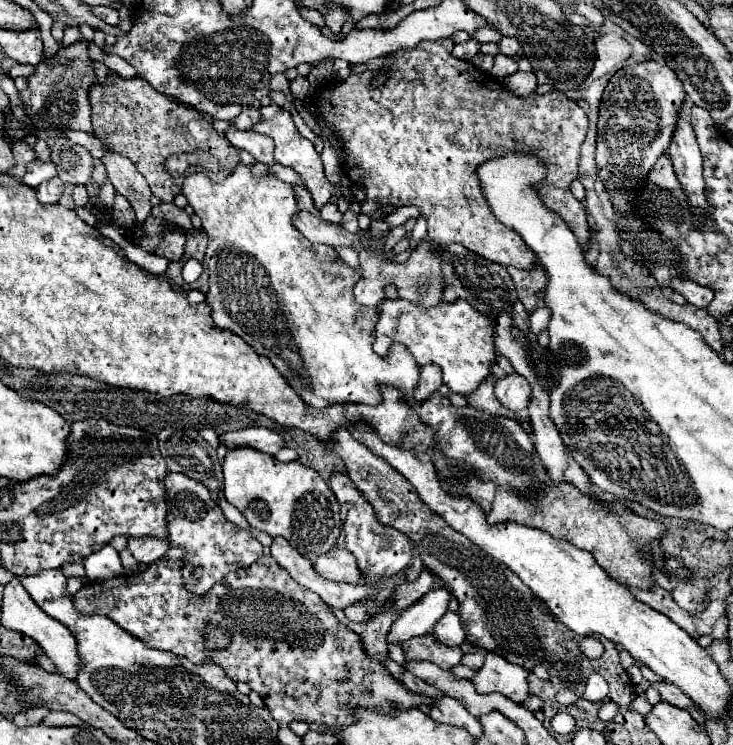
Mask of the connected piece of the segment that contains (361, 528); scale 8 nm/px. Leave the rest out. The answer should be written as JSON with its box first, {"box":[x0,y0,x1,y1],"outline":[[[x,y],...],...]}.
{"box":[328,471,412,581],"outline":[[[334,471],[328,485],[338,499],[340,518],[346,518],[344,519],[344,547],[352,551],[352,555],[356,557],[360,575],[364,575],[364,579],[370,579],[370,581],[382,581],[386,577],[394,577],[400,571],[404,571],[412,563],[408,535],[404,535],[402,531],[396,531],[394,527],[378,523],[372,505],[364,499],[364,495],[356,489],[356,485],[346,473]]]}

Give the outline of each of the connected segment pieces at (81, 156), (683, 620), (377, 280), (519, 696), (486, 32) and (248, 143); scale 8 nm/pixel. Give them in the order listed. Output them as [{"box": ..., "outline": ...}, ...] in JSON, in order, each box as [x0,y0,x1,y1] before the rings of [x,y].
[{"box":[52,137,94,183],"outline":[[[60,137],[52,147],[52,157],[58,169],[58,177],[64,183],[88,183],[92,179],[94,157],[88,153],[86,147],[70,141],[68,137]]]},{"box":[628,585,700,639],"outline":[[[652,585],[648,591],[642,591],[642,589],[636,589],[636,587],[628,587],[630,589],[630,593],[636,597],[636,599],[642,599],[646,605],[650,605],[652,609],[656,609],[656,611],[660,611],[660,613],[664,613],[666,617],[670,617],[676,625],[680,625],[690,637],[694,637],[694,639],[698,639],[700,635],[696,633],[696,627],[694,627],[694,623],[692,623],[692,617],[684,611],[684,609],[680,609],[678,605],[676,605],[676,601],[672,599],[672,595],[666,591],[666,589],[662,589],[660,585]]]},{"box":[354,243,442,307],"outline":[[[420,243],[414,249],[414,255],[408,257],[408,261],[404,263],[396,263],[396,261],[388,261],[384,257],[382,251],[378,253],[368,253],[362,251],[360,253],[360,267],[362,267],[362,277],[360,281],[354,285],[354,297],[360,305],[376,305],[384,299],[384,287],[386,285],[396,285],[398,287],[398,297],[400,299],[408,299],[412,303],[420,303],[424,307],[430,305],[438,305],[442,303],[442,271],[440,271],[440,259],[434,255],[434,249],[430,243]]]},{"box":[472,651,528,703],"outline":[[[488,651],[484,665],[472,677],[476,691],[502,693],[508,699],[522,703],[528,697],[528,673],[522,667],[508,663],[504,657]]]},{"box":[474,27,502,43],"outline":[[[482,27],[474,33],[474,39],[478,39],[480,43],[498,43],[502,39],[500,31],[494,31],[494,27]]]},{"box":[226,125,274,165],"outline":[[[234,125],[228,129],[226,133],[226,139],[238,147],[238,149],[244,149],[248,151],[256,161],[260,163],[266,163],[266,165],[274,165],[274,143],[272,139],[268,139],[266,135],[260,135],[260,133],[254,133],[254,131],[238,131]]]}]

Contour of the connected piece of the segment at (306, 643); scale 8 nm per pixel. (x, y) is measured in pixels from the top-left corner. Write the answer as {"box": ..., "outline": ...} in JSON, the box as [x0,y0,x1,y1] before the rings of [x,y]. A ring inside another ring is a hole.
{"box":[74,557,432,725],"outline":[[[272,557],[260,559],[260,573],[262,575],[228,575],[206,595],[192,595],[182,581],[182,561],[160,559],[142,573],[126,573],[108,581],[86,583],[74,595],[74,603],[82,613],[98,611],[110,617],[148,647],[172,651],[192,663],[202,663],[204,659],[214,661],[232,681],[248,683],[250,689],[262,697],[278,725],[290,725],[292,721],[304,721],[308,725],[348,725],[354,721],[346,711],[348,707],[380,707],[388,711],[388,707],[408,709],[422,703],[432,705],[430,697],[410,693],[402,687],[376,657],[368,655],[362,637],[342,625],[316,593],[300,587]],[[206,625],[224,627],[224,631],[232,635],[232,643],[220,651],[208,651],[208,647],[204,647]]]}

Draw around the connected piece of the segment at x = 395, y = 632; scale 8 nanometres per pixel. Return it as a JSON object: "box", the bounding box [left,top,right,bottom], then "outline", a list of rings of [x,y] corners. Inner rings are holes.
{"box":[388,587,452,643],"outline":[[[446,587],[428,591],[418,603],[410,605],[392,625],[388,633],[388,643],[402,643],[410,637],[432,633],[436,621],[440,621],[446,611],[452,593]]]}

